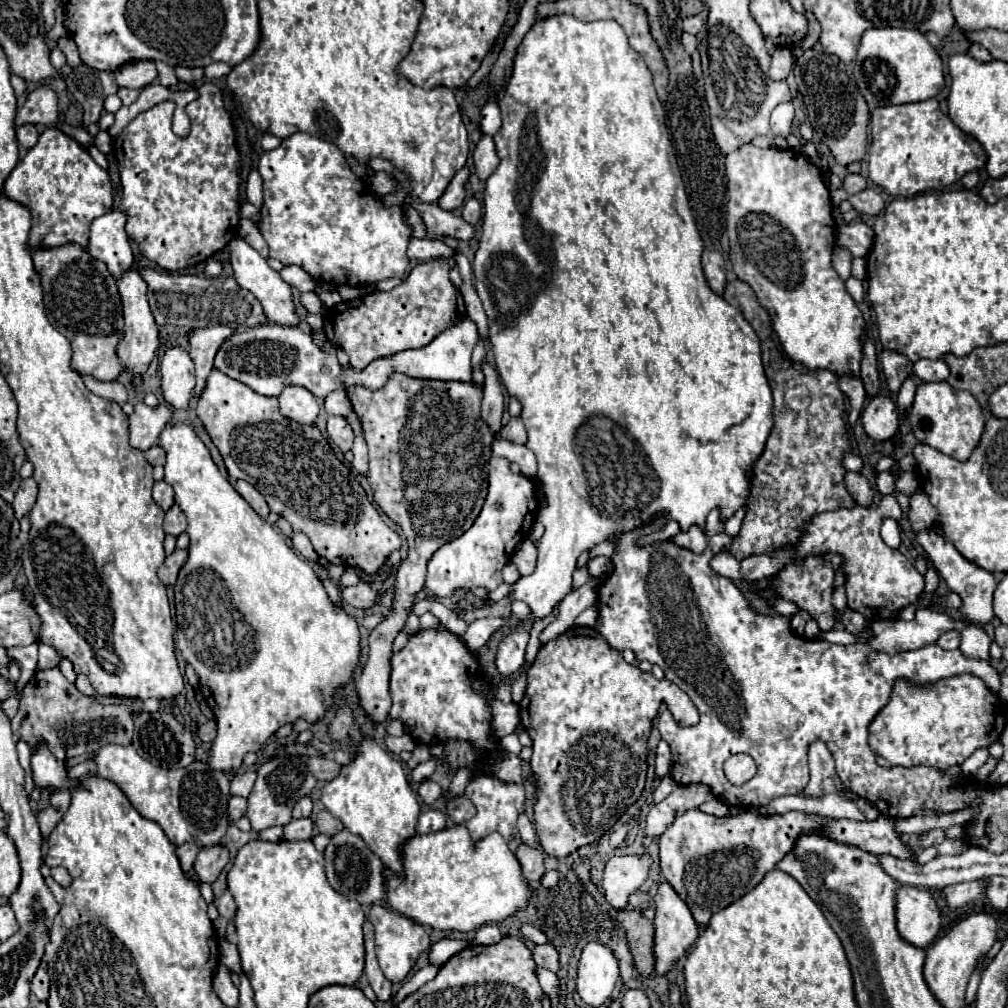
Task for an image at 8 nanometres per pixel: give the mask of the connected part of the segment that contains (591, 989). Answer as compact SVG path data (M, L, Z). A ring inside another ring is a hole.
M587 943L577 969L577 993L591 1007L603 1005L619 979L619 965L611 949L601 943Z

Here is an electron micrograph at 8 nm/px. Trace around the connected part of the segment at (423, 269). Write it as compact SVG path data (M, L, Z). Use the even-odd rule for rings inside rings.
M431 259L419 263L405 283L387 293L369 293L359 299L341 301L325 313L325 337L349 355L355 371L363 371L375 359L429 345L441 331L465 319L463 297L451 283L449 271L447 259Z

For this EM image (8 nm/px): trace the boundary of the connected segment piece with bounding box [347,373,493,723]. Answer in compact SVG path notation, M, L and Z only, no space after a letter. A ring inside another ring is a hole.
M393 373L389 381L379 391L369 391L361 385L353 385L347 389L351 405L361 419L363 435L369 447L369 485L373 489L373 499L379 509L401 527L407 539L407 559L401 561L397 579L393 583L393 609L389 617L379 623L369 635L369 659L363 667L361 677L355 681L357 693L361 699L361 707L375 723L383 723L389 715L391 695L389 695L389 657L391 643L395 635L403 629L407 613L413 605L413 597L421 591L427 573L427 561L431 555L443 547L445 543L461 537L481 513L487 495L487 463L491 457L493 433L481 421L481 387L475 383L451 381L451 395L447 389L447 381L423 381L405 377L403 373Z

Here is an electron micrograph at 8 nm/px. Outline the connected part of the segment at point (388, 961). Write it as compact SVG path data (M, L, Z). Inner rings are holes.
M373 905L369 911L369 921L375 927L375 949L377 949L377 959L381 965L383 975L391 981L391 983L401 983L405 981L405 977L411 973L415 961L419 959L419 955L431 947L431 939L429 933L415 921L407 919L405 915L399 915L395 911L391 911L385 905Z

